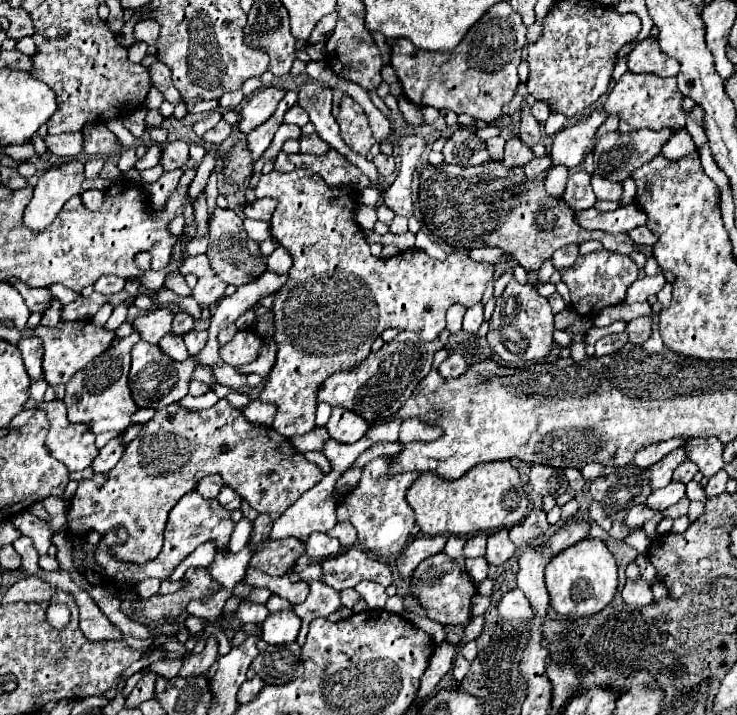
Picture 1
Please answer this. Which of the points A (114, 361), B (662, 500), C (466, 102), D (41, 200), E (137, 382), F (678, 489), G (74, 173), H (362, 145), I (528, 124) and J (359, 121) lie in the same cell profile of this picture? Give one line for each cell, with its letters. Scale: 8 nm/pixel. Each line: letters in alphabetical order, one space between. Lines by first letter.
A
B F
C
D G
E
H J
I

